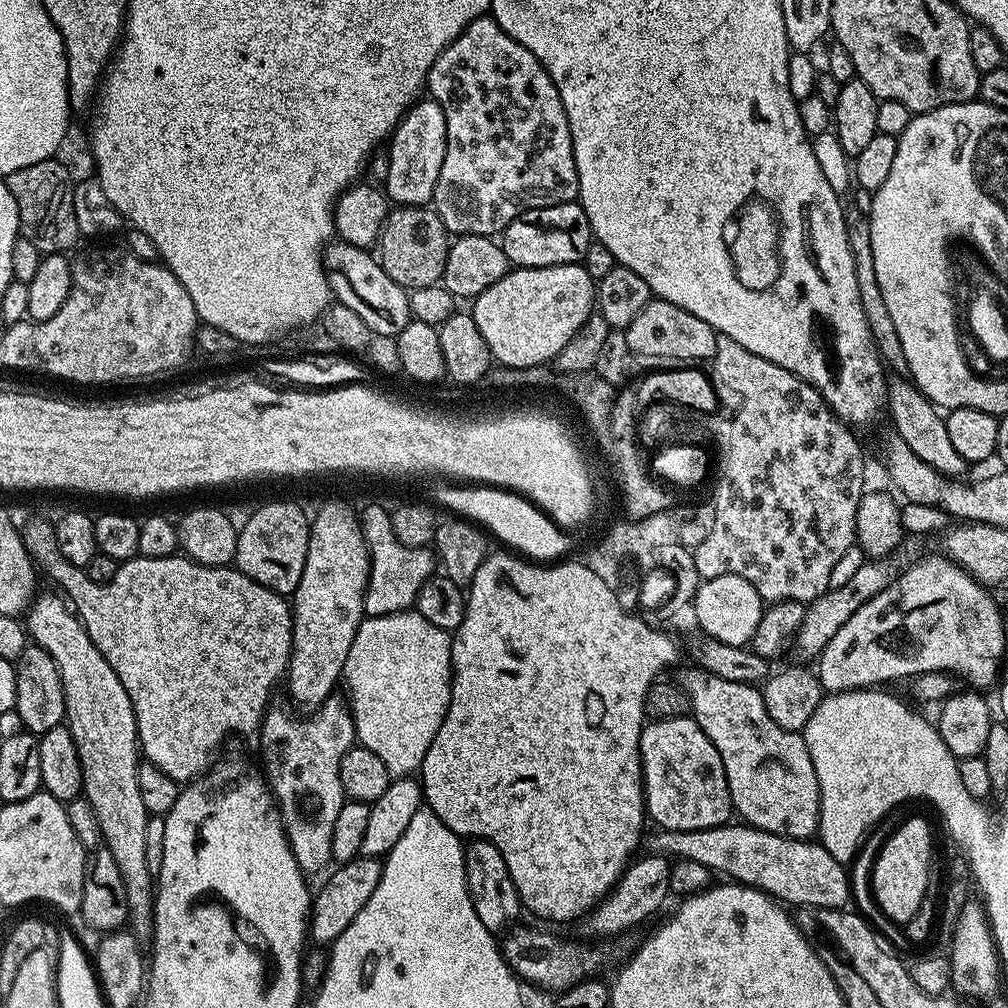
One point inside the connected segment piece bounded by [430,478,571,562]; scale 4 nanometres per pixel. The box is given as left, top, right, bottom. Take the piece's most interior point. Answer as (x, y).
(513, 519)

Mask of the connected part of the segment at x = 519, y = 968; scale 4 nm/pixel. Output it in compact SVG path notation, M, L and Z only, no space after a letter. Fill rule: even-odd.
M516 926L503 937L502 951L505 962L510 965L521 981L541 984L551 994L559 994L573 988L583 980L595 977L604 956L595 948L595 943L576 940L559 940L548 932L536 928ZM584 943L584 944L579 944Z

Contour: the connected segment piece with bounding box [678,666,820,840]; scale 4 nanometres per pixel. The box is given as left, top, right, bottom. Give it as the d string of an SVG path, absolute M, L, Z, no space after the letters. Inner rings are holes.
M691 667L678 677L678 683L689 696L696 725L714 742L722 758L735 815L770 834L812 840L820 827L820 791L803 735L787 732L770 718L759 687L726 682L726 678Z

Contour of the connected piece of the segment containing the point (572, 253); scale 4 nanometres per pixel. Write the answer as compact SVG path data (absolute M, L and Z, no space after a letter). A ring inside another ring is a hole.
M579 202L527 209L511 220L502 233L502 247L508 263L517 268L581 263L593 242L592 227Z

